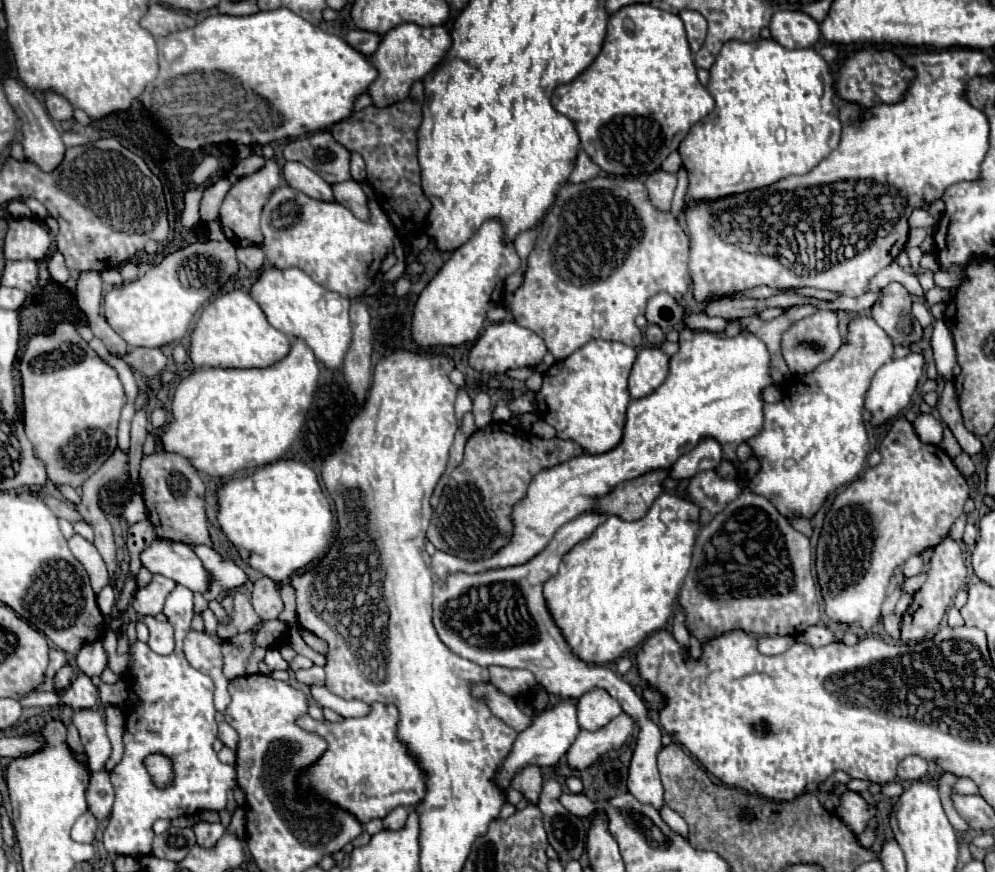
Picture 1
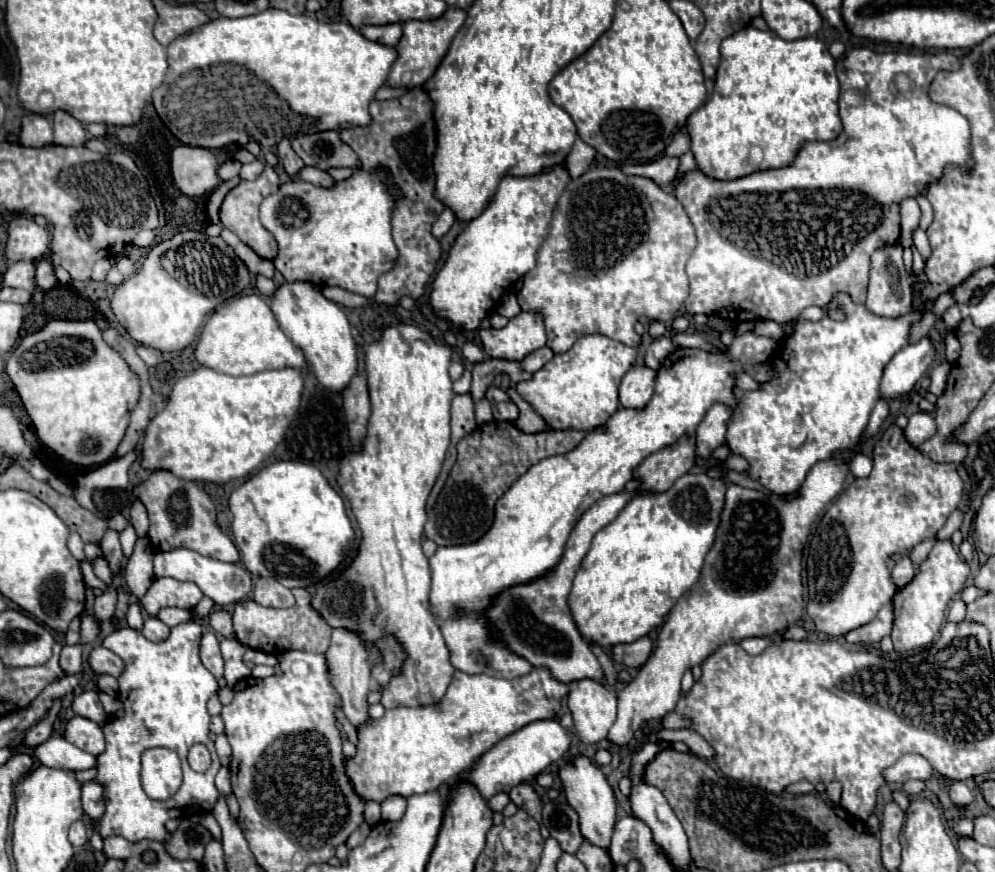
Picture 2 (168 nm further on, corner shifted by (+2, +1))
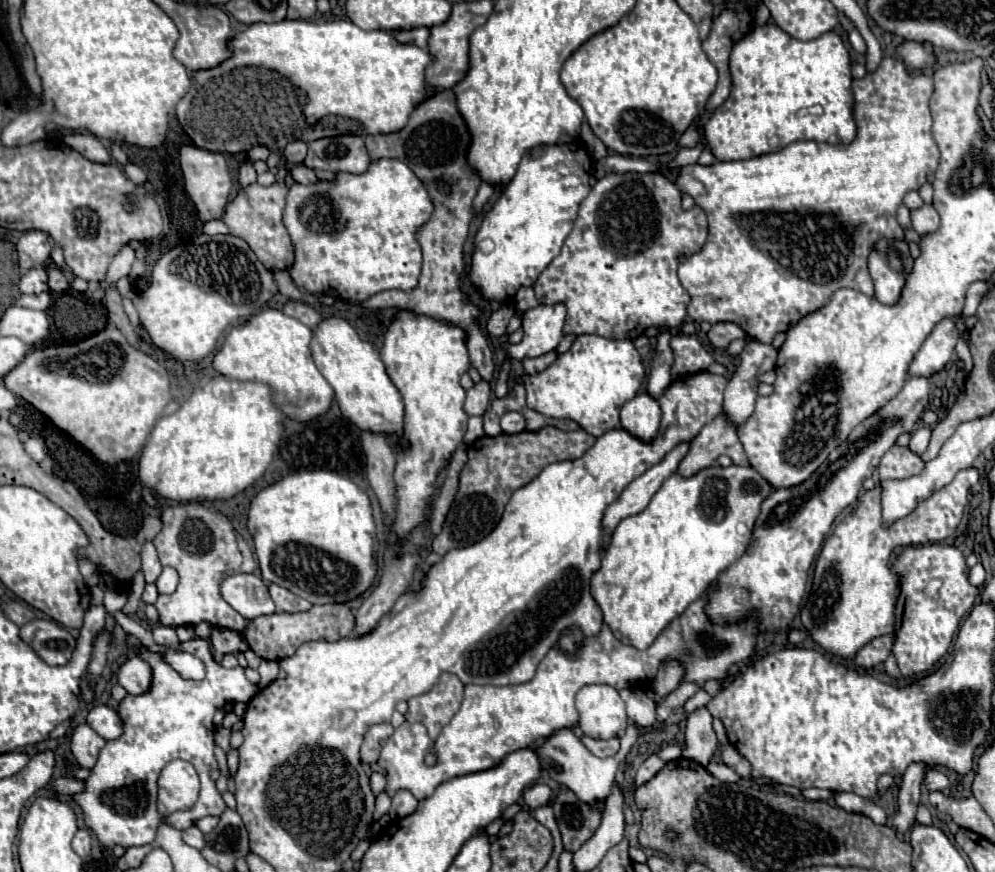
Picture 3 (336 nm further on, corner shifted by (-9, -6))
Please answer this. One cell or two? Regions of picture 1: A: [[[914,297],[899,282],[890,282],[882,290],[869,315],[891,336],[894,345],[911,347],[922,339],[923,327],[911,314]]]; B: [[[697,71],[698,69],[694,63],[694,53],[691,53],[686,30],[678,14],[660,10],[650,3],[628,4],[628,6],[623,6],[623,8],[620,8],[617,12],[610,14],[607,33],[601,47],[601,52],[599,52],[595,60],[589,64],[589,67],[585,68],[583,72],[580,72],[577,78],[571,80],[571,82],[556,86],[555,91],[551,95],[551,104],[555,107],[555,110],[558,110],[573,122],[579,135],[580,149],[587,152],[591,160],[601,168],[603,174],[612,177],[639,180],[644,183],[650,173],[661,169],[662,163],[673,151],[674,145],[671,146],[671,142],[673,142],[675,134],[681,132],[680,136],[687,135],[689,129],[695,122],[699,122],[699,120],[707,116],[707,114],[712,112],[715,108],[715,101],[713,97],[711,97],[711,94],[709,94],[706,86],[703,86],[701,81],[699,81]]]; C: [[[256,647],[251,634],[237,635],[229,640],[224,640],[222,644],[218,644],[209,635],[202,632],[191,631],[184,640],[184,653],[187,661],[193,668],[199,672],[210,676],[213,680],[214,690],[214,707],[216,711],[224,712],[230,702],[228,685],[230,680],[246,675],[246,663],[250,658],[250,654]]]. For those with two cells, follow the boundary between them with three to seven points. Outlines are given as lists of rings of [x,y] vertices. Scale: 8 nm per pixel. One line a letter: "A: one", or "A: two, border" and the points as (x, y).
A: one
B: one
C: two, border (220, 644), (223, 659), (222, 671), (229, 680)

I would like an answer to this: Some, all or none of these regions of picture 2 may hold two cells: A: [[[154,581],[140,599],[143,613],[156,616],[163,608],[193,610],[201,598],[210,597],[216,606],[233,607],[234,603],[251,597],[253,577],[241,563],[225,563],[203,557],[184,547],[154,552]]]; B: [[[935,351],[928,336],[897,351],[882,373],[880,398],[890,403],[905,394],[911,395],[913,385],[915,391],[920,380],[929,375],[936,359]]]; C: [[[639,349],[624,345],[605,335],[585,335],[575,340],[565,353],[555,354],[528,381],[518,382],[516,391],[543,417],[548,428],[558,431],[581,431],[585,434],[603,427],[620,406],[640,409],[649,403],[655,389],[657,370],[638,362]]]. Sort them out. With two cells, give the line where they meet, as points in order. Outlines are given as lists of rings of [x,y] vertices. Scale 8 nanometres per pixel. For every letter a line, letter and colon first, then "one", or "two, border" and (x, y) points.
A: two, border (154, 578), (163, 576), (171, 580), (192, 582), (201, 591), (203, 596)
B: one
C: two, border (637, 361), (618, 384), (618, 401), (620, 405)

